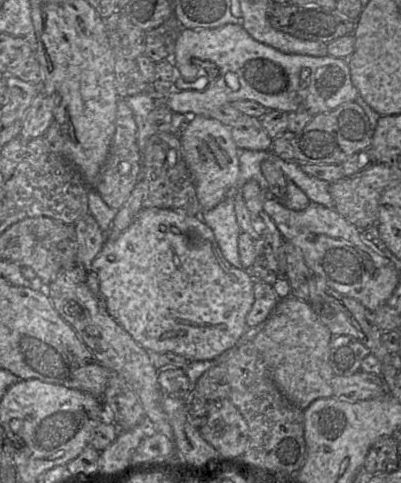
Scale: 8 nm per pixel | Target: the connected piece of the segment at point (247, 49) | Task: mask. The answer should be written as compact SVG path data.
M241 25L182 28L172 54L176 83L167 96L173 113L209 116L216 108L238 100L253 100L285 112L328 113L359 95L353 85L348 59L330 55L286 54L255 40Z

